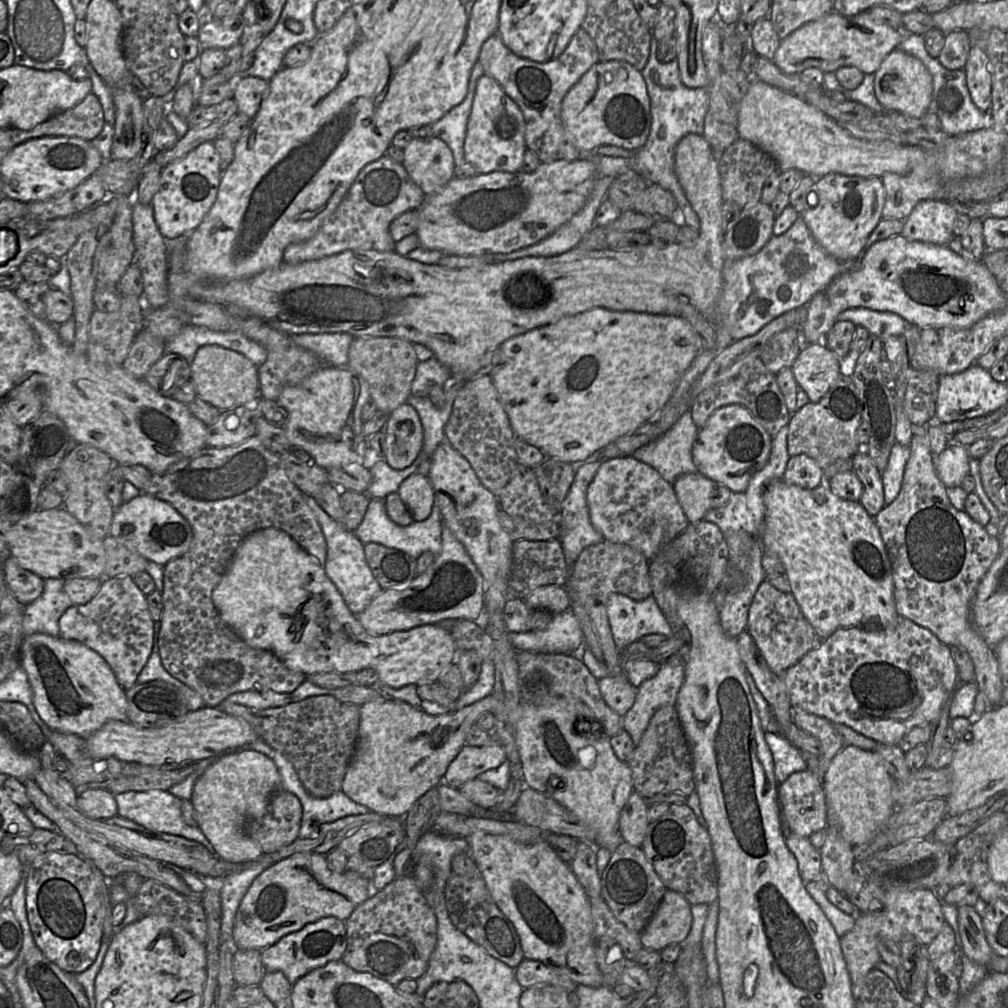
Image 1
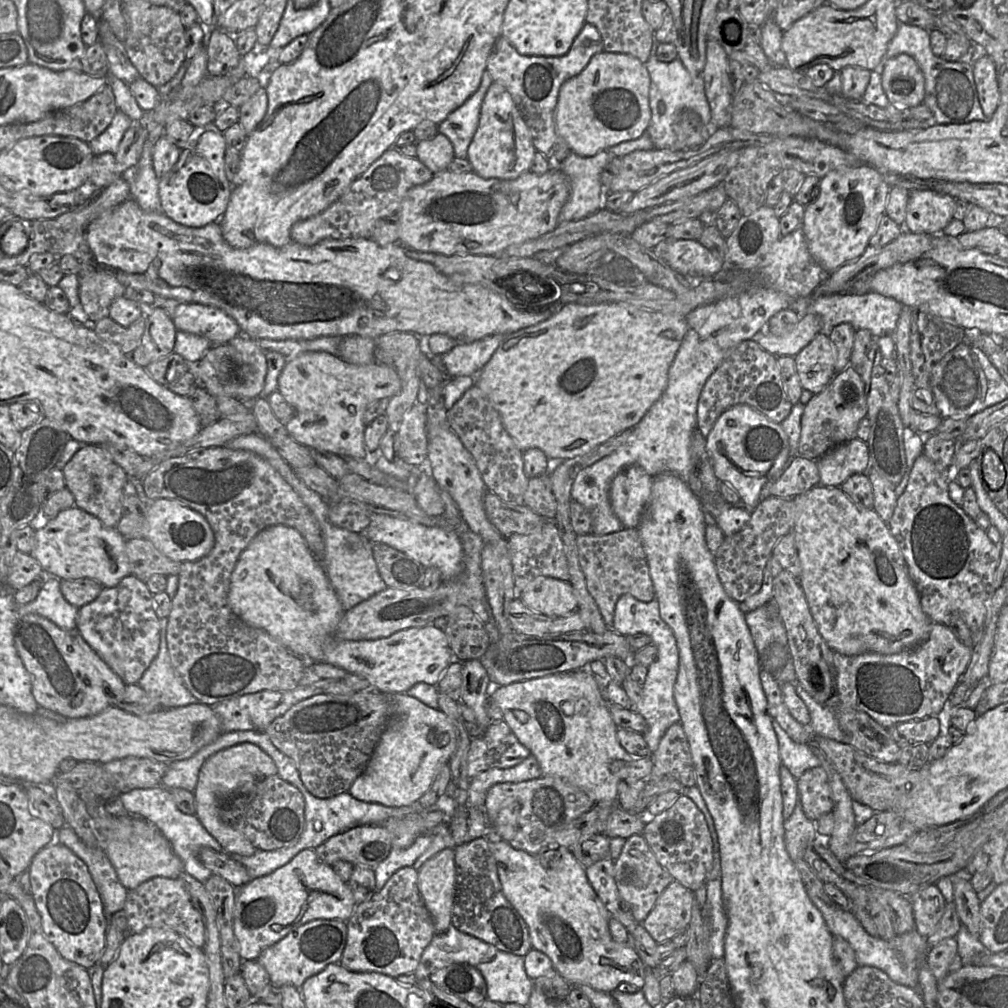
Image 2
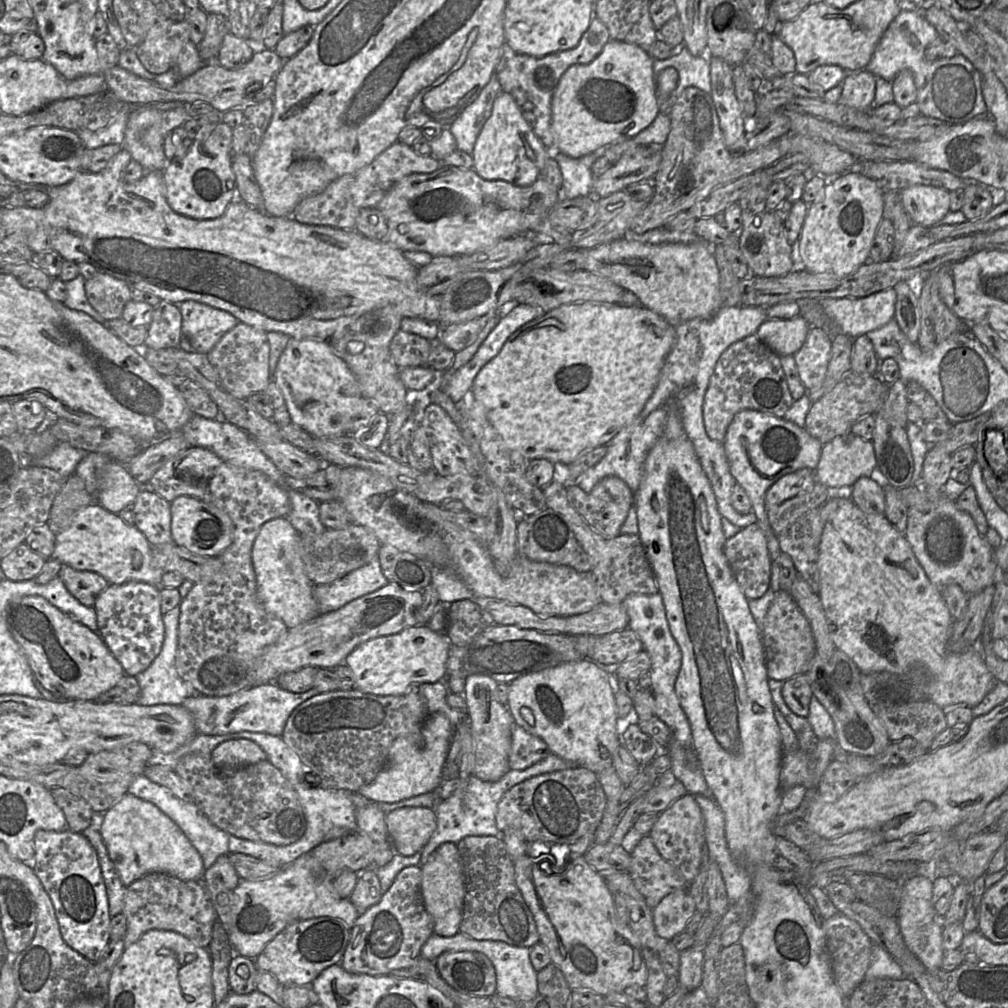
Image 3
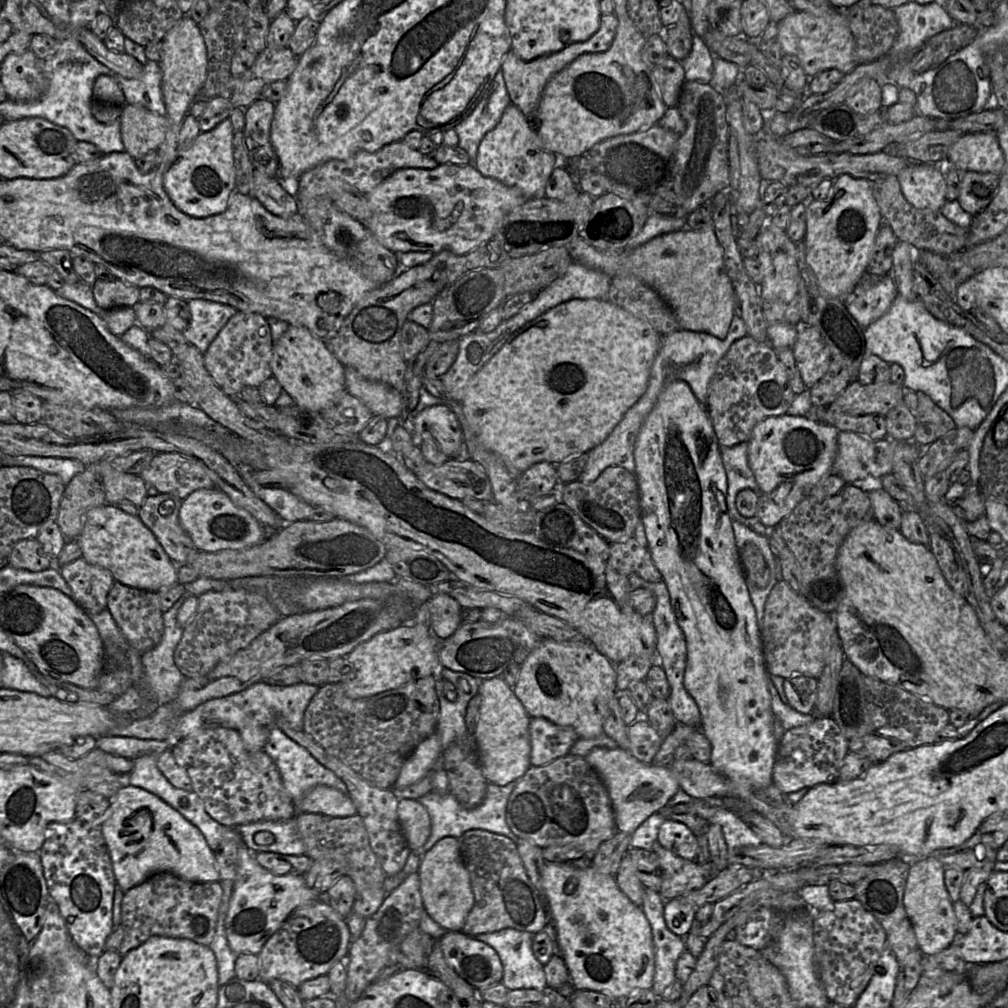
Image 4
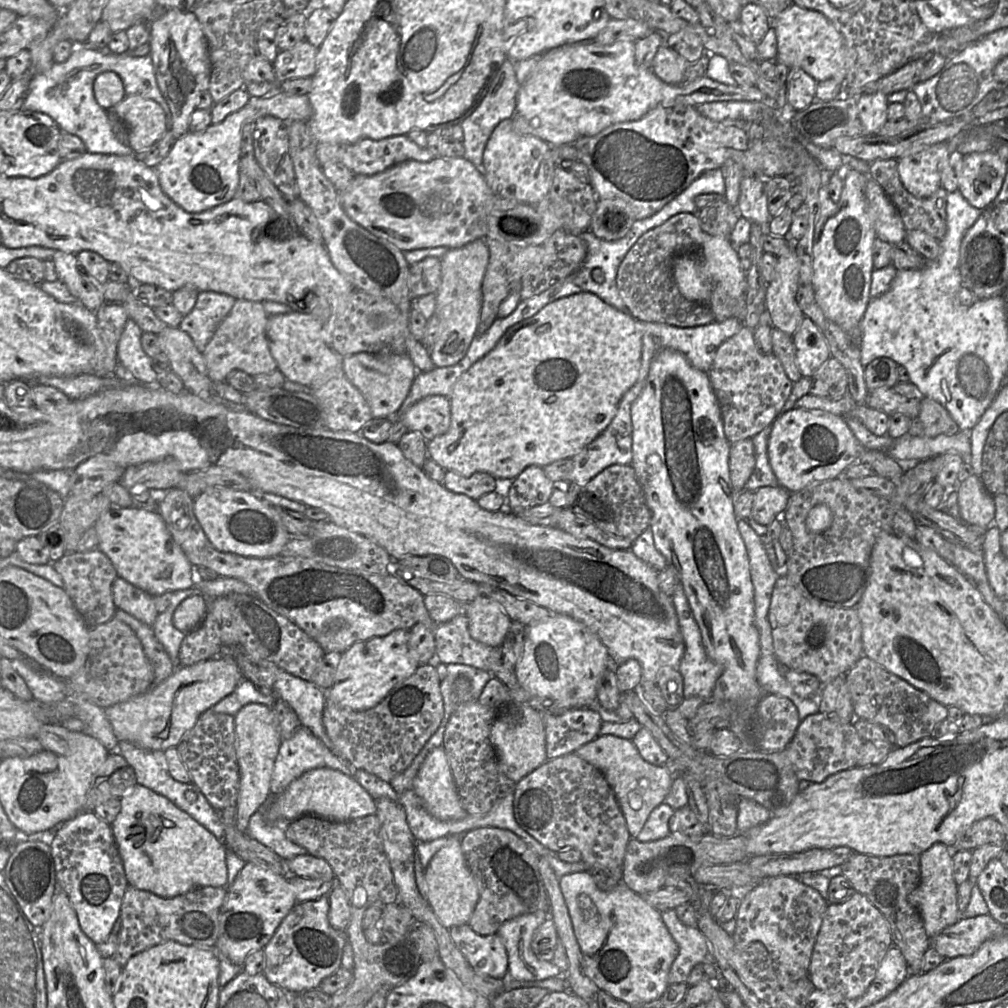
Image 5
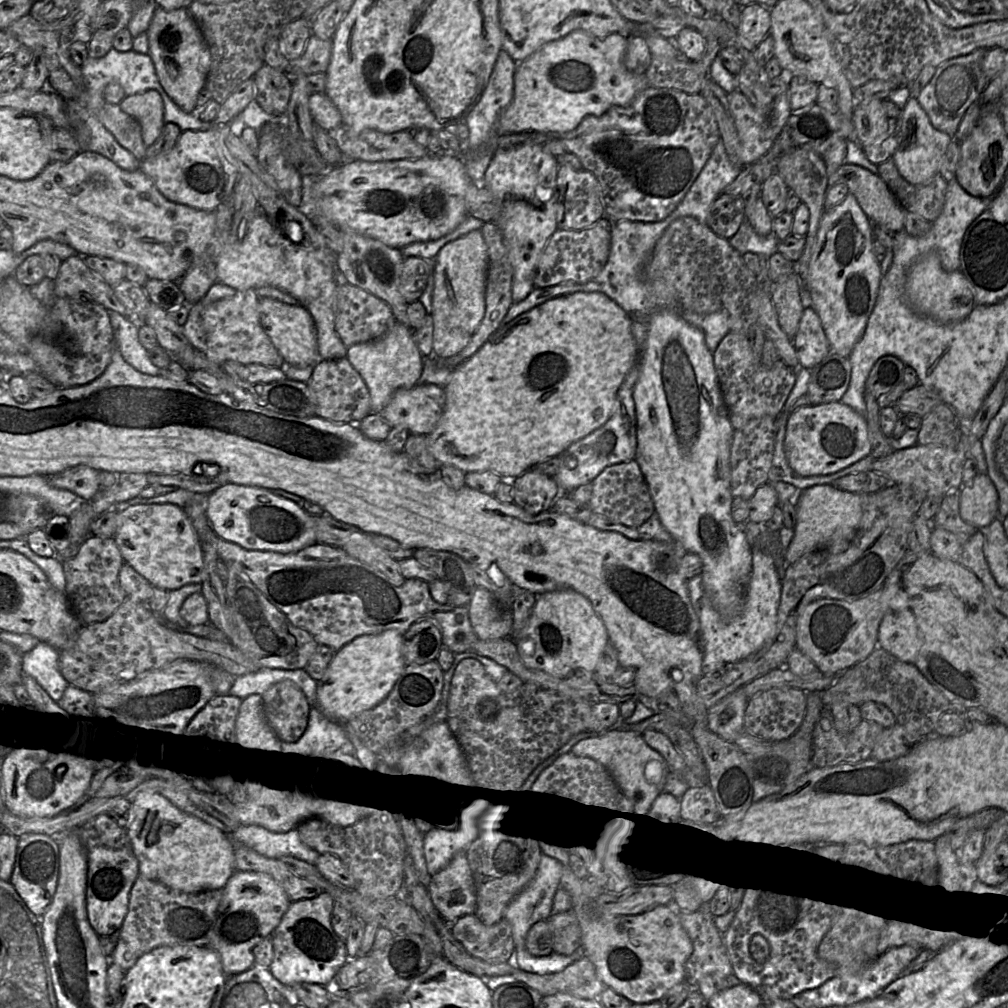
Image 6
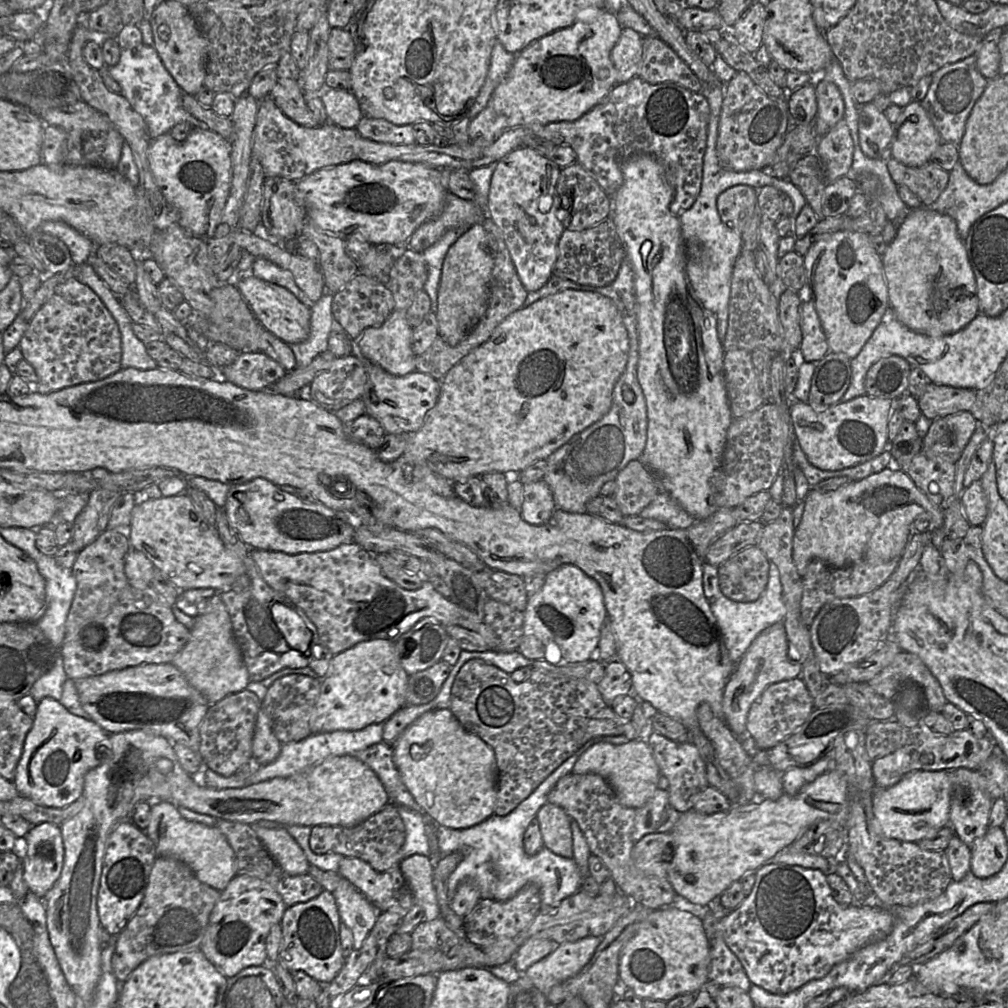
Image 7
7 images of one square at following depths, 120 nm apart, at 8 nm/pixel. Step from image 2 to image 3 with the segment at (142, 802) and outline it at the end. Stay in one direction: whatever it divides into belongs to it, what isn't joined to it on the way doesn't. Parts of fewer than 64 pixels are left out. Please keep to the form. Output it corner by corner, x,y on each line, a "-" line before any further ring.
144,774
137,776
130,786
128,793
140,799
153,803
167,815
185,834
191,844
200,854
205,870
209,869
221,855
229,854
230,834
212,824
195,803
187,803
177,798
168,788
161,786

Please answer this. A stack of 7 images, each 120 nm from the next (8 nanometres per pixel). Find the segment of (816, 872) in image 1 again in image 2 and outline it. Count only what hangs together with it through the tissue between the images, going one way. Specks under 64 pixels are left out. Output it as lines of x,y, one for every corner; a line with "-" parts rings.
797,799
793,813
783,822
786,849
793,862
804,860
806,848
816,837
815,822
808,819

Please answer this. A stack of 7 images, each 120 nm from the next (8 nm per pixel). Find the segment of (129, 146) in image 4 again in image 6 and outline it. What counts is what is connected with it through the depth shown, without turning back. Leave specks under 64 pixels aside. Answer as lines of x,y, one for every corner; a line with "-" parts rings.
156,90
126,96
119,106
123,112
136,119
142,129
144,144
149,147
160,136
164,121
164,104

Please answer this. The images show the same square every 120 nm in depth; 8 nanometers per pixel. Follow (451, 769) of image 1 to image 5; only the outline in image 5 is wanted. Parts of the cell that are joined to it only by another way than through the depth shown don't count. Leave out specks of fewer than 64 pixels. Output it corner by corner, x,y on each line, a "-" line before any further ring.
599,706
567,710
553,715
542,714
547,760
576,752
595,739
603,720

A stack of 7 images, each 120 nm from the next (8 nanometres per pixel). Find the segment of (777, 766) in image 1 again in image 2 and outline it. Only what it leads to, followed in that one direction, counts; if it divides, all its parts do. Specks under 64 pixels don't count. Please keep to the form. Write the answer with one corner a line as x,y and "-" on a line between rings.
772,718
772,725
777,736
781,765
785,766
796,779
810,768
820,766
816,749
810,744
799,744
792,740
783,728

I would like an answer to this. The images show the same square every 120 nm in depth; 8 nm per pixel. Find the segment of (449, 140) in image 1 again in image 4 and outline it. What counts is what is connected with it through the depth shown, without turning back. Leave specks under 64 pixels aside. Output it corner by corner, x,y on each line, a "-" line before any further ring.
499,70
470,115
454,127
459,137
458,146
467,152
471,158
471,164
474,165
482,139
489,131
497,126
501,120
504,110
510,104
511,100
505,86
503,73

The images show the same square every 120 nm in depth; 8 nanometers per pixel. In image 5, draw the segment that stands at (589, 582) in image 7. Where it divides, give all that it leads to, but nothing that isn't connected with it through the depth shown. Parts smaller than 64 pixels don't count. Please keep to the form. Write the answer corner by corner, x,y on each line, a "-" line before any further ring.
552,613
526,628
515,673
522,689
532,697
556,700
571,710
597,706
597,686
610,665
607,648
595,633
570,616

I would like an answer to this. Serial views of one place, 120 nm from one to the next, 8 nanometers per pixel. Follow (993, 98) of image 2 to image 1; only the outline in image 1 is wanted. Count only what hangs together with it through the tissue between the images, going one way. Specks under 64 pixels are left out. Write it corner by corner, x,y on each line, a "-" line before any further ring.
972,45
964,69
974,104
982,111
989,111
992,101
993,75
989,57
983,47

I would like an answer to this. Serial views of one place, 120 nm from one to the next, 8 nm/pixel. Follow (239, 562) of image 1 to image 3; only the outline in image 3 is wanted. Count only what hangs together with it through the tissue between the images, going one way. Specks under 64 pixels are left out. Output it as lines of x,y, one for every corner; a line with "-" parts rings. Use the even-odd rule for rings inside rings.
286,517
264,523
254,540
251,552
256,576
256,596
263,608
293,628
320,615
314,597
314,584
305,572
301,557
300,535
-
418,624
365,641
347,655
344,663
354,673
355,689
378,696
402,695
420,684
443,681
450,648
445,633
431,630
427,624

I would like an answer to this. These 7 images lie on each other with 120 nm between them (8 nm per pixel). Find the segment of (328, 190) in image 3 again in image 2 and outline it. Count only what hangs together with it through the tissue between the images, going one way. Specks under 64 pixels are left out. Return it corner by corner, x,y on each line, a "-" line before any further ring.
391,147
328,208
294,223
290,231
291,241
313,246
325,239
369,239
379,219
397,213
407,192
414,186
427,183
433,176
433,172
417,158
403,156
395,147

